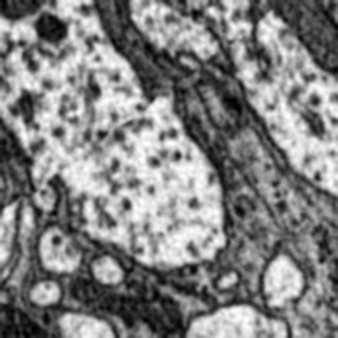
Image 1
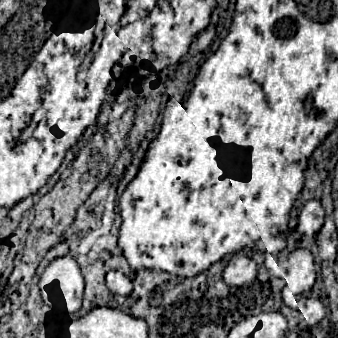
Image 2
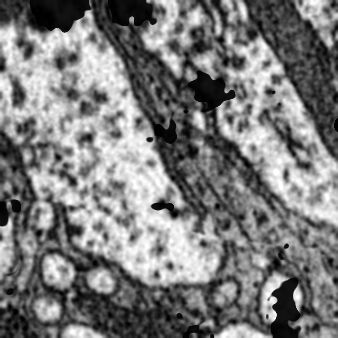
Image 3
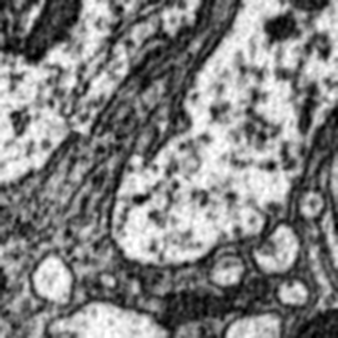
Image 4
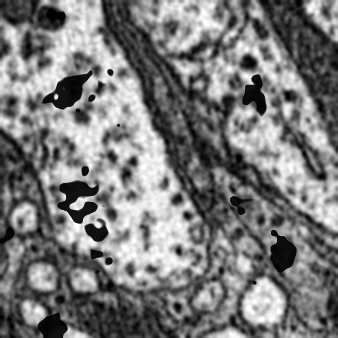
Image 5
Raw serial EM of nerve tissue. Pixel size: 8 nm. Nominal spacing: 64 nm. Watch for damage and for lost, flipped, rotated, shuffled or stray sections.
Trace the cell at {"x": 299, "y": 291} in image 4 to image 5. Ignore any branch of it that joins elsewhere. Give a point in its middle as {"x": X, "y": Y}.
{"x": 34, "y": 314}

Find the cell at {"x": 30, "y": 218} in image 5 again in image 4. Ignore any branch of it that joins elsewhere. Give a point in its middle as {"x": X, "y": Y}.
{"x": 310, "y": 204}

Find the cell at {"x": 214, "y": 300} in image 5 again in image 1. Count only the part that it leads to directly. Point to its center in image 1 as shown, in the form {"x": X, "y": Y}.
{"x": 230, "y": 279}

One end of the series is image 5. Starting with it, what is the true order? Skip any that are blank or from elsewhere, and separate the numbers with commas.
5, 3, 2, 1, 4

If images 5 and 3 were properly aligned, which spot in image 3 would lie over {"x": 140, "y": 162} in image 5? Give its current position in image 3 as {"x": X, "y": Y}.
{"x": 127, "y": 161}

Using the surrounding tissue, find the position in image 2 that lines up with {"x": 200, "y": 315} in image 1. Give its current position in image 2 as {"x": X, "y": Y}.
{"x": 142, "y": 315}

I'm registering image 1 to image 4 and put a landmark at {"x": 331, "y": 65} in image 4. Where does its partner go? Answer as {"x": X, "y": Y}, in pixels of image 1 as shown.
{"x": 5, "y": 68}

